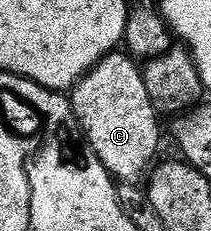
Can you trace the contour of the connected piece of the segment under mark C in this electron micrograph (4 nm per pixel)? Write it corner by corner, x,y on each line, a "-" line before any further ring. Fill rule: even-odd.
111,53
105,55
72,91
72,115
82,129
85,142
97,153
104,169
123,183
138,183
147,178
159,158
158,146
162,143
160,116
152,105
152,97
148,97
148,85
142,72
143,68
129,54

